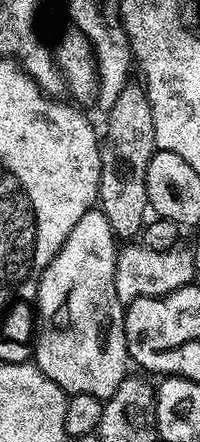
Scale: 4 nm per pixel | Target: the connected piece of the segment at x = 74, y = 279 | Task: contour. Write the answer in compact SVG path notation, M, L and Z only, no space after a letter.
M89 210L78 218L66 242L56 251L55 258L40 275L40 289L36 295L38 331L34 341L34 363L64 389L65 393L90 394L107 398L114 395L124 378L129 375L128 351L130 345L124 333L125 305L116 293L116 253L118 238L106 214Z

